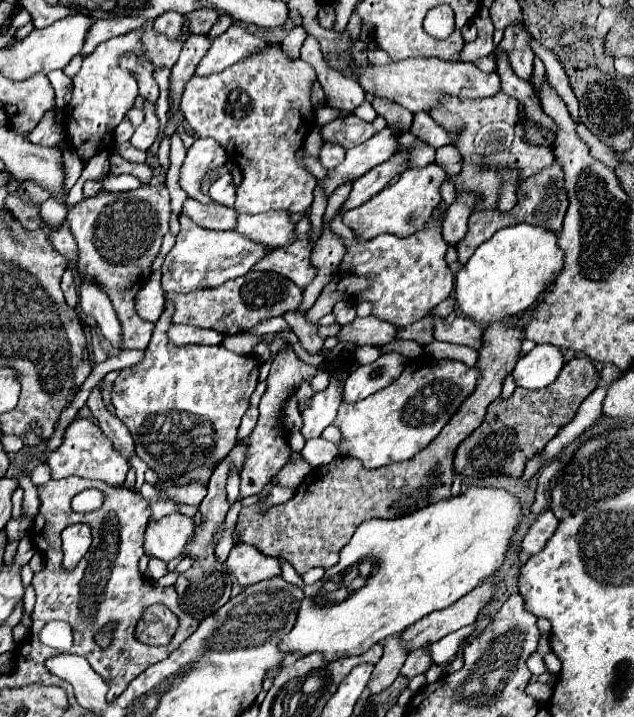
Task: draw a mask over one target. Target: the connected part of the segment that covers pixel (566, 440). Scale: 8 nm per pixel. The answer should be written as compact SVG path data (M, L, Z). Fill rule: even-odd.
M598 386L578 408L574 420L570 424L566 424L560 434L556 438L552 438L544 452L542 452L542 460L550 462L556 454L560 454L570 442L574 442L586 428L590 428L600 416L602 416L602 402L606 398L606 390L608 386Z

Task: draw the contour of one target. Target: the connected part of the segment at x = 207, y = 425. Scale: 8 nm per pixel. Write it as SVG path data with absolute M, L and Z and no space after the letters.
M171 301L166 303L144 360L124 368L116 378L112 404L134 438L136 454L148 468L176 478L196 466L214 468L232 450L250 394L258 384L260 362L252 354L234 354L222 344L174 346L166 338L174 306Z

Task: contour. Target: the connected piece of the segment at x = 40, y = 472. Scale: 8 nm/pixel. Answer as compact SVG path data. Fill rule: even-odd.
M40 462L40 464L32 470L30 478L32 478L32 482L34 482L36 486L38 486L38 484L48 482L48 480L50 480L50 466L48 466L46 462Z

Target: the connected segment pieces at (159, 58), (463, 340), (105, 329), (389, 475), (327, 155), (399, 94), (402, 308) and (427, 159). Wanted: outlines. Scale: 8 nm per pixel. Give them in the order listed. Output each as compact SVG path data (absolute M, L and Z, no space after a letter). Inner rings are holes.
M184 16L184 34L176 40L170 40L166 38L164 34L158 34L150 22L146 22L144 26L144 52L146 56L152 60L154 68L160 68L162 64L166 68L172 68L172 64L176 62L176 58L180 56L180 50L186 42L186 38L190 36L190 30L188 30L188 18Z
M436 320L434 336L436 336L436 340L442 340L442 342L464 344L464 346L478 350L482 344L482 326L476 326L468 320L456 320L456 324L446 326L446 324L442 324L442 320Z
M80 276L80 306L82 306L82 312L92 316L96 320L96 324L100 326L100 332L102 336L112 344L112 348L116 350L122 350L120 342L122 342L122 326L120 326L120 320L116 318L116 310L112 306L112 302L108 300L108 296L92 282L86 282Z
M494 324L484 328L484 348L478 352L476 366L482 370L482 378L474 394L464 400L460 410L444 426L442 434L436 436L428 448L416 454L408 462L394 462L382 468L366 470L362 462L348 456L336 456L328 466L318 466L304 478L296 488L294 498L284 504L262 508L260 502L240 510L240 524L244 532L240 542L256 546L266 556L282 556L294 570L302 576L314 566L330 568L338 562L340 550L348 544L358 524L370 518L398 518L402 514L414 512L416 508L428 506L442 498L450 498L450 486L454 476L454 450L468 438L476 426L482 424L484 414L492 398L498 398L502 390L502 378L512 372L516 358L520 354L522 332L516 326Z
M324 144L322 152L320 152L320 162L322 162L324 168L332 170L344 160L344 154L346 154L346 150L342 146L338 146L338 144Z
M412 58L399 62L392 61L386 66L368 64L364 68L358 66L358 74L360 74L358 82L366 92L394 100L412 114L428 112L444 96L472 98L472 100L494 96L500 86L498 72L486 74L474 62L444 62L440 58Z
M336 216L332 220L332 230L342 236L348 252L342 258L340 270L342 272L354 272L364 274L372 280L372 286L364 292L362 300L374 302L372 314L390 320L396 326L408 326L422 316L428 314L430 308L440 304L448 294L452 292L454 278L450 268L444 262L444 254L448 250L448 244L442 238L440 226L434 222L428 222L426 228L420 232L408 236L408 238L396 238L392 234L380 234L368 242L360 242L348 226L344 226L342 218Z
M410 132L400 136L400 144L402 148L410 150L410 166L426 166L426 164L434 163L434 148L426 142L420 142Z

